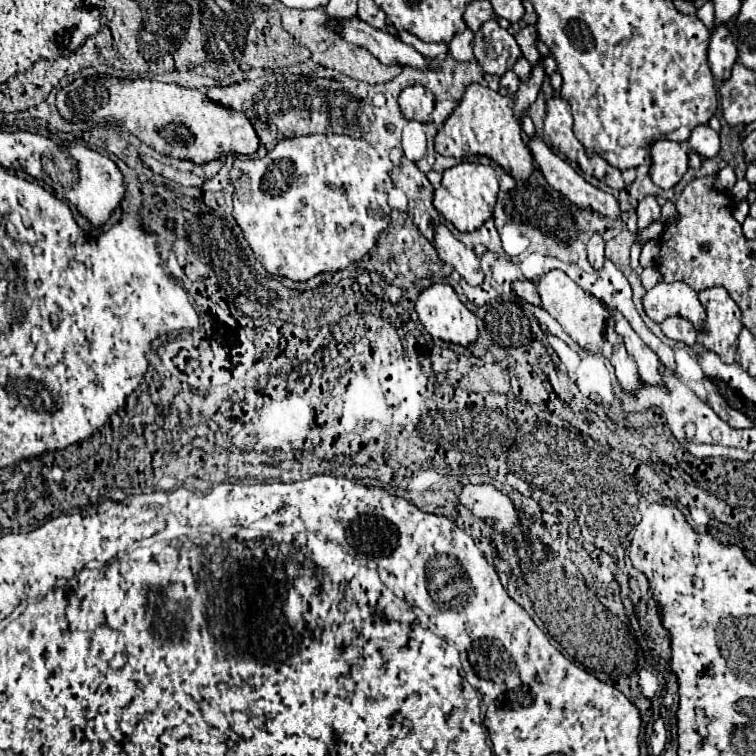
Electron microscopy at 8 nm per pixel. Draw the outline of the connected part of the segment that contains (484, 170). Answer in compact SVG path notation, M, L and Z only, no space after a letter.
M461 162L443 172L443 182L435 190L433 206L461 232L473 232L493 216L499 184L491 166L479 162Z

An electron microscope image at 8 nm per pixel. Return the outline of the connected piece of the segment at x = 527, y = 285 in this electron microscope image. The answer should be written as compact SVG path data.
M517 280L517 282L513 282L513 290L517 292L517 296L519 296L521 300L525 300L525 302L529 302L529 304L533 304L533 306L539 306L539 304L541 304L541 302L539 302L537 288L535 288L533 282L529 282L529 280Z

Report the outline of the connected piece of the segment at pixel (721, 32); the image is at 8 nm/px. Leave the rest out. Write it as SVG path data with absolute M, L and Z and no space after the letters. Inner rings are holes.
M717 26L709 42L709 68L713 76L723 82L731 76L731 66L737 62L737 46L725 26Z

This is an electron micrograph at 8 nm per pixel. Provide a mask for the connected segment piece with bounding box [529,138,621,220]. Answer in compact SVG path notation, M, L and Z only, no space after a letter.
M531 138L529 140L529 148L531 148L531 154L535 158L535 162L539 164L539 170L543 172L545 180L557 190L561 192L571 204L583 208L583 210L595 210L607 218L619 218L621 216L621 210L619 210L619 202L591 186L581 174L577 174L563 158L555 156L547 146L545 142L541 142L539 138Z

